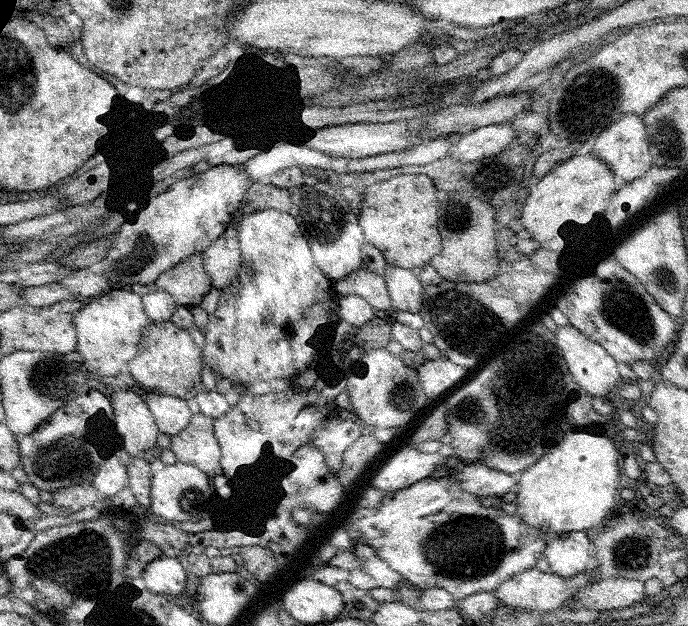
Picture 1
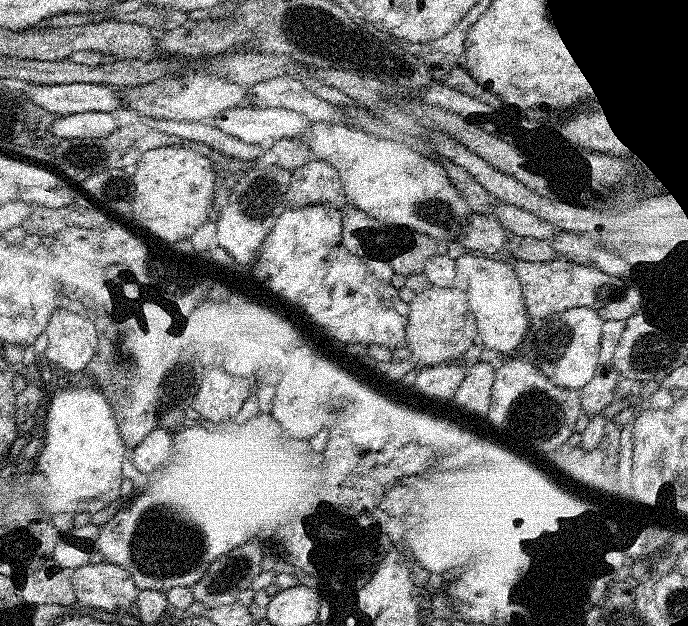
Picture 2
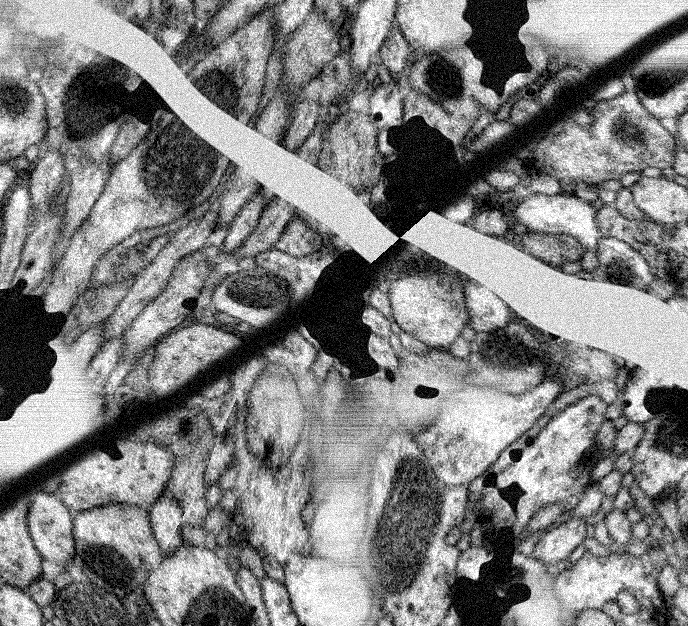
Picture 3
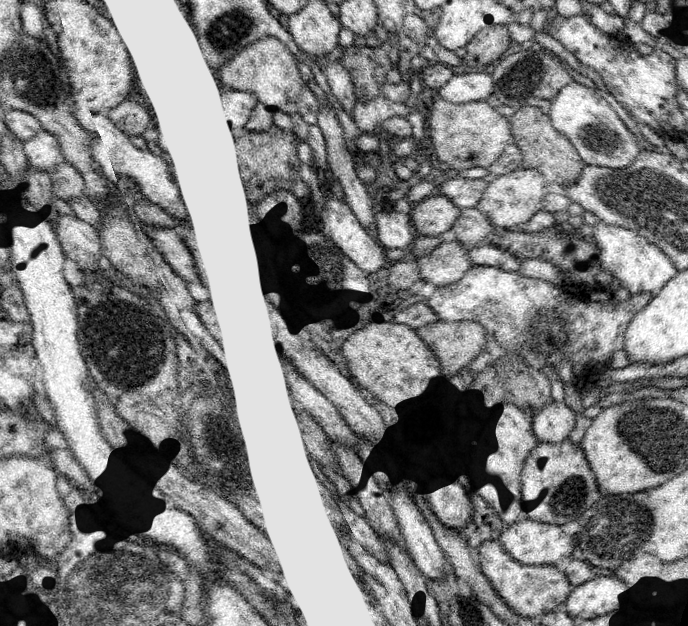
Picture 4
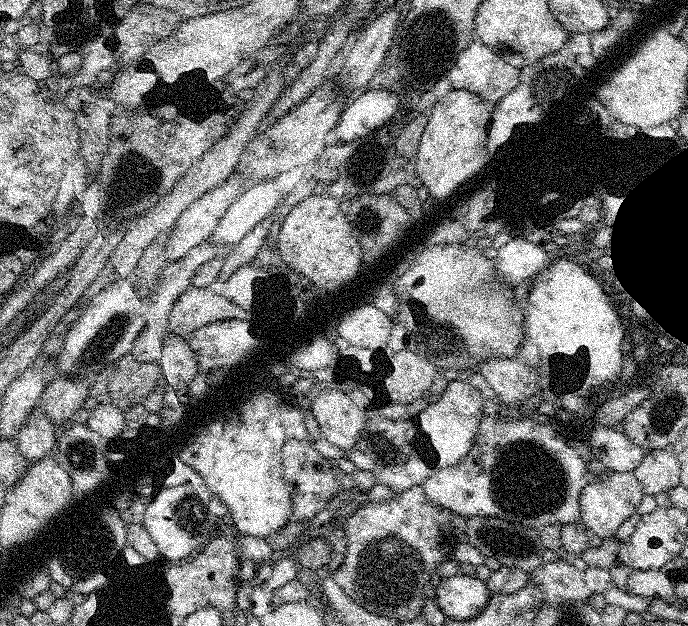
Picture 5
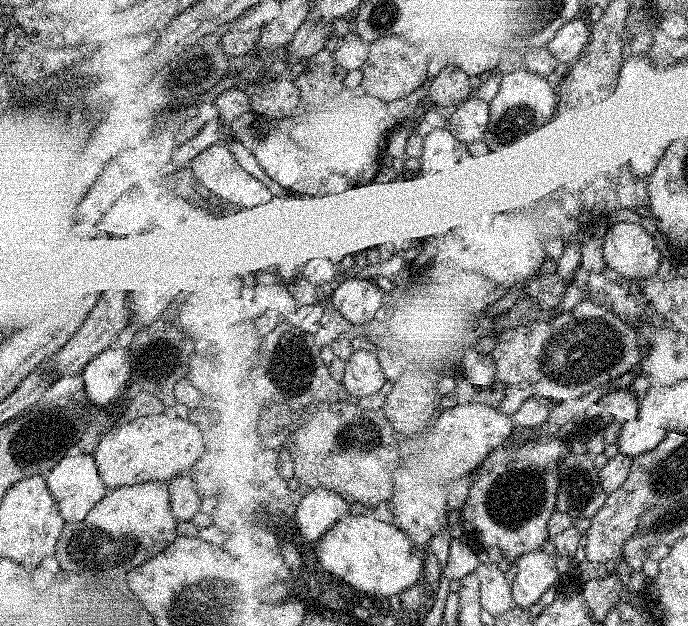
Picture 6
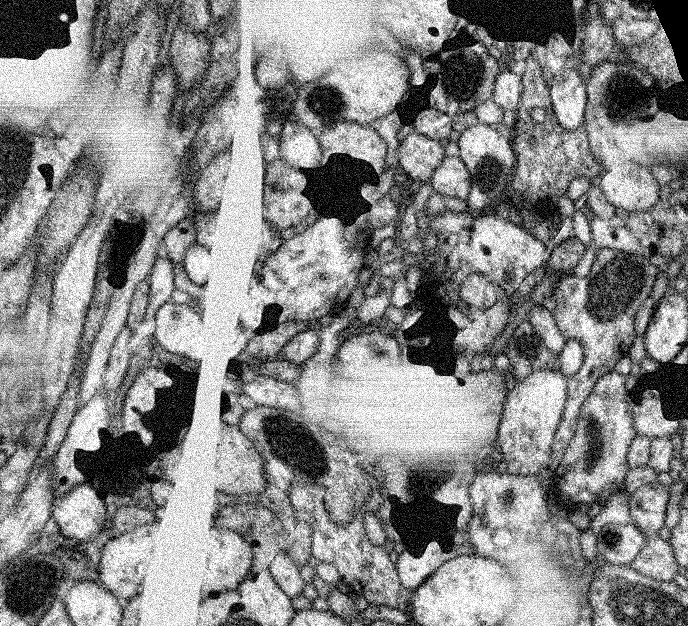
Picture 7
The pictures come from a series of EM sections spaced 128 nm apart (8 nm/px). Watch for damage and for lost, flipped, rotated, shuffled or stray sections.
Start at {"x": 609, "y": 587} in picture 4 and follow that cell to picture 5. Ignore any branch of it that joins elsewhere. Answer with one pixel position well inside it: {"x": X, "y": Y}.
{"x": 580, "y": 12}

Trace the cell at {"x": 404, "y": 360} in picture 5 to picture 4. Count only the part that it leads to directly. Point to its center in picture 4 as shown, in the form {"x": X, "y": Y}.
{"x": 548, "y": 150}

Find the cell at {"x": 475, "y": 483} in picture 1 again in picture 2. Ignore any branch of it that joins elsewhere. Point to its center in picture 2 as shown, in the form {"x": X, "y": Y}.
{"x": 156, "y": 449}

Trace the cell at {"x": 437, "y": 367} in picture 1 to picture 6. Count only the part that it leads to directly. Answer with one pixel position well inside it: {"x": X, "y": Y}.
{"x": 363, "y": 376}

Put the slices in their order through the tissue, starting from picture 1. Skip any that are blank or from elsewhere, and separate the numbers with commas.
1, 2, 5, 6, 7, 3, 4

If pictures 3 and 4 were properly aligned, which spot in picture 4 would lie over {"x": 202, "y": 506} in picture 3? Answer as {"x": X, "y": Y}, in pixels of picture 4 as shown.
{"x": 563, "y": 416}

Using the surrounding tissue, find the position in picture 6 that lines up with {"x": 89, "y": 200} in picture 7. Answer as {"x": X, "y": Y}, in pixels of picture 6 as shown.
{"x": 169, "y": 25}

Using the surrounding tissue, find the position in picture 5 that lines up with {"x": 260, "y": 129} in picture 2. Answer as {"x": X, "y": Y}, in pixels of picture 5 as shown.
{"x": 223, "y": 242}

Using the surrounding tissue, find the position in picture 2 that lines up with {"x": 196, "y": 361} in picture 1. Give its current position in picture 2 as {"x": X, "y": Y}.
{"x": 409, "y": 329}

